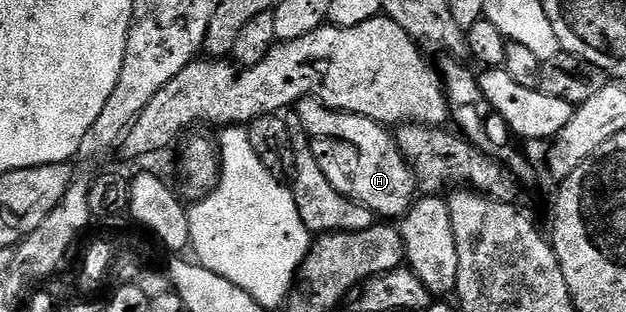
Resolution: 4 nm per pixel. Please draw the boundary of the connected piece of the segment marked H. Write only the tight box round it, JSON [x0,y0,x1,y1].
[294,98,417,220]

